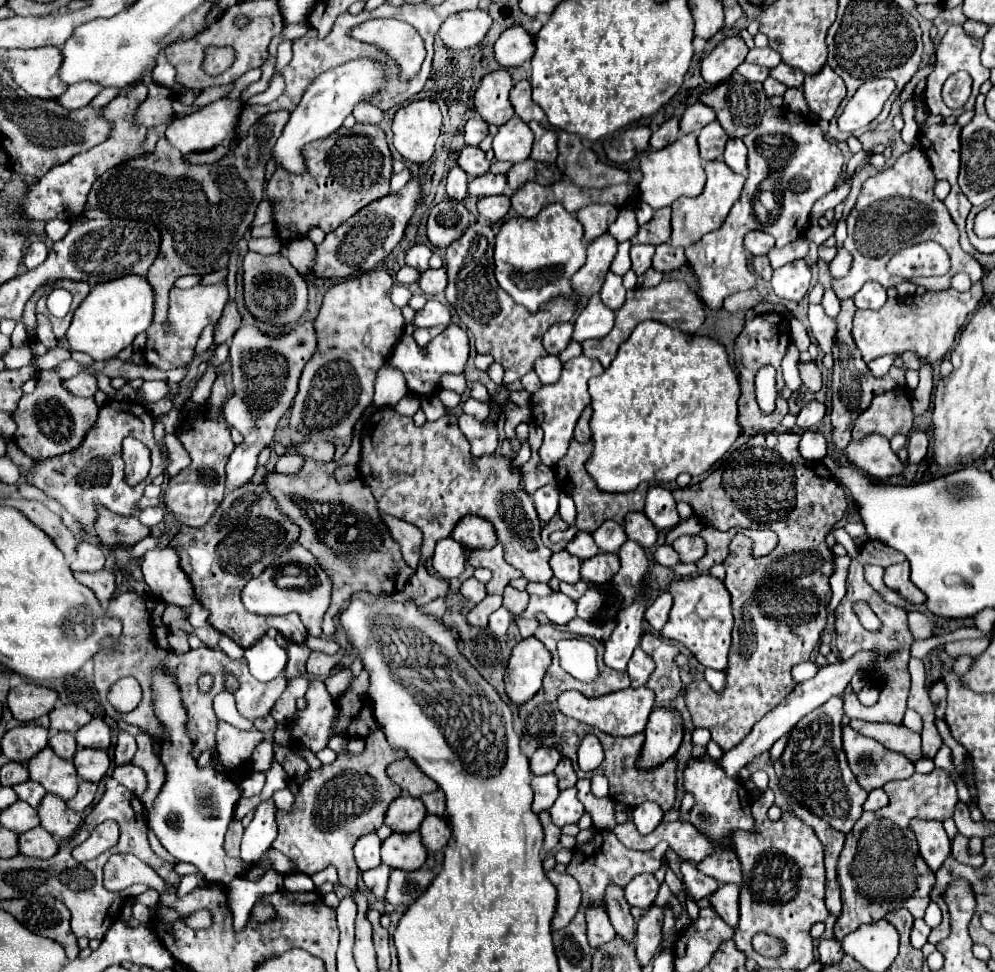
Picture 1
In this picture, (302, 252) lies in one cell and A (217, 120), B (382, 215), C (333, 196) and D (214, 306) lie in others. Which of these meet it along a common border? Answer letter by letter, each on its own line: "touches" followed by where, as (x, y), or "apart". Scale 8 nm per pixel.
A: apart
B: touches (313, 259)
C: touches (293, 240)
D: apart

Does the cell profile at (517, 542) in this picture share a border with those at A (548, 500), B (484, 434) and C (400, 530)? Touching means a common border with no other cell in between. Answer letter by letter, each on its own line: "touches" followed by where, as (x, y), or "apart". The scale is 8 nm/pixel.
A: touches (535, 509)
B: touches (469, 443)
C: touches (415, 526)

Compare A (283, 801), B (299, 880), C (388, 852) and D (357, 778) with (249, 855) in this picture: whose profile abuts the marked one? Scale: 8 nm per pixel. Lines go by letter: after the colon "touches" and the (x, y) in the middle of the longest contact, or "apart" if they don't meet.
A: touches (274, 803)
B: apart
C: apart
D: touches (277, 828)

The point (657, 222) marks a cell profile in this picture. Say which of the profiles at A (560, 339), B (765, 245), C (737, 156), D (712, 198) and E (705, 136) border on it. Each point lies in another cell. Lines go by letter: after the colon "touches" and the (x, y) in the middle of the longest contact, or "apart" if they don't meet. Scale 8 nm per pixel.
A: apart
B: apart
C: apart
D: touches (670, 224)
E: apart

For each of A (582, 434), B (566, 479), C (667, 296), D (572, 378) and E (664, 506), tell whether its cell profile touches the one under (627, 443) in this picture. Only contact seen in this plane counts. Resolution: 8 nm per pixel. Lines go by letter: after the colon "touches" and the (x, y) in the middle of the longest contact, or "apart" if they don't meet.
A: touches (589, 423)
B: touches (595, 481)
C: touches (643, 321)
D: touches (587, 386)
E: touches (659, 483)

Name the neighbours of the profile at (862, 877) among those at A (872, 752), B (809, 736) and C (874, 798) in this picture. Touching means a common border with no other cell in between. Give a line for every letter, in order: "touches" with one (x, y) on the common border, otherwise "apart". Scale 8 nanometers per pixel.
A: touches (898, 779)
B: touches (857, 819)
C: touches (888, 799)

